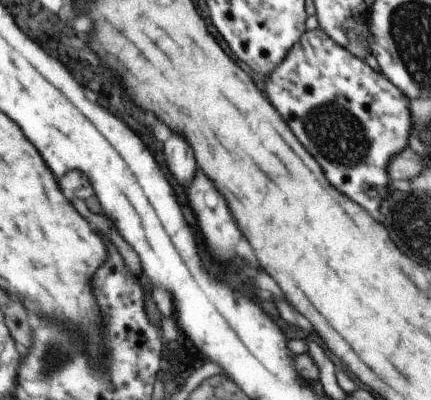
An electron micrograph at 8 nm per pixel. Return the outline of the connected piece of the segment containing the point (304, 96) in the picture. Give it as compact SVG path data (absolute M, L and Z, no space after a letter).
M320 27L303 34L282 65L266 77L265 95L283 114L283 118L287 118L287 124L303 146L307 146L307 150L311 150L311 154L325 168L331 184L343 190L343 194L351 200L359 202L367 214L377 216L381 198L387 194L385 166L390 166L410 145L414 130L410 99L382 72L372 70L363 59L351 54L351 50L335 42L335 38Z

